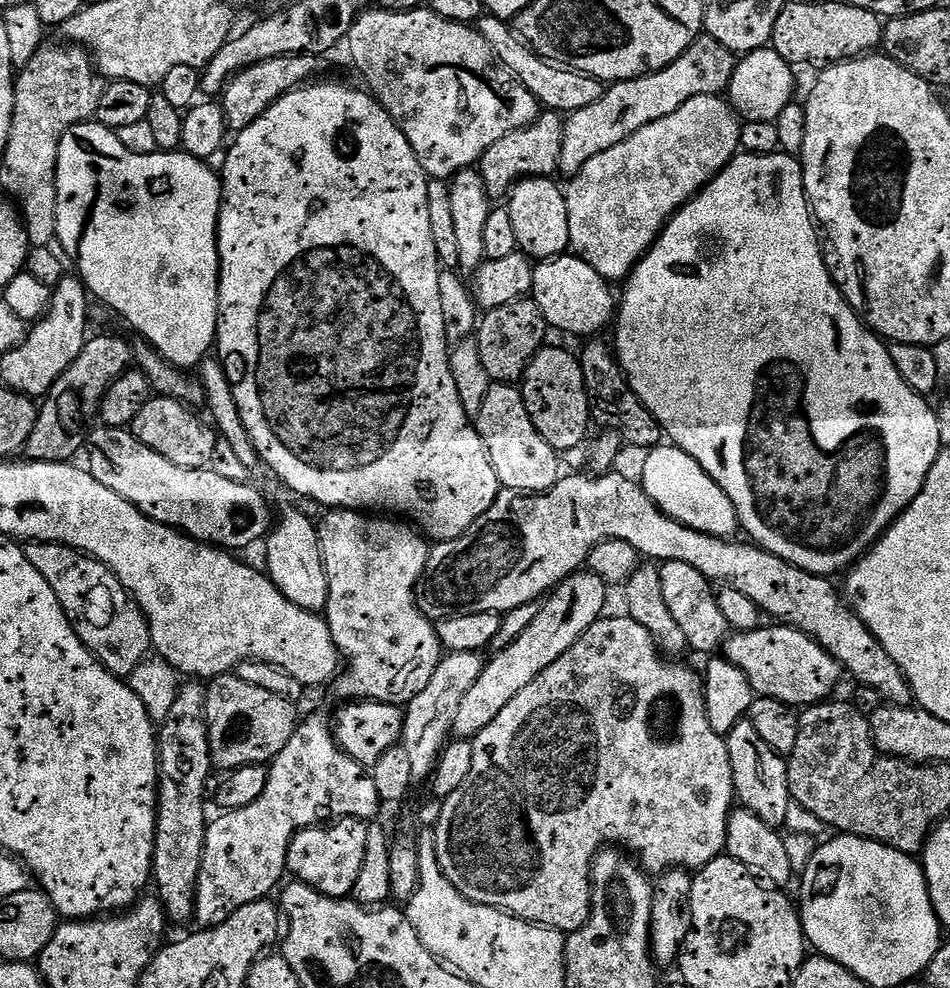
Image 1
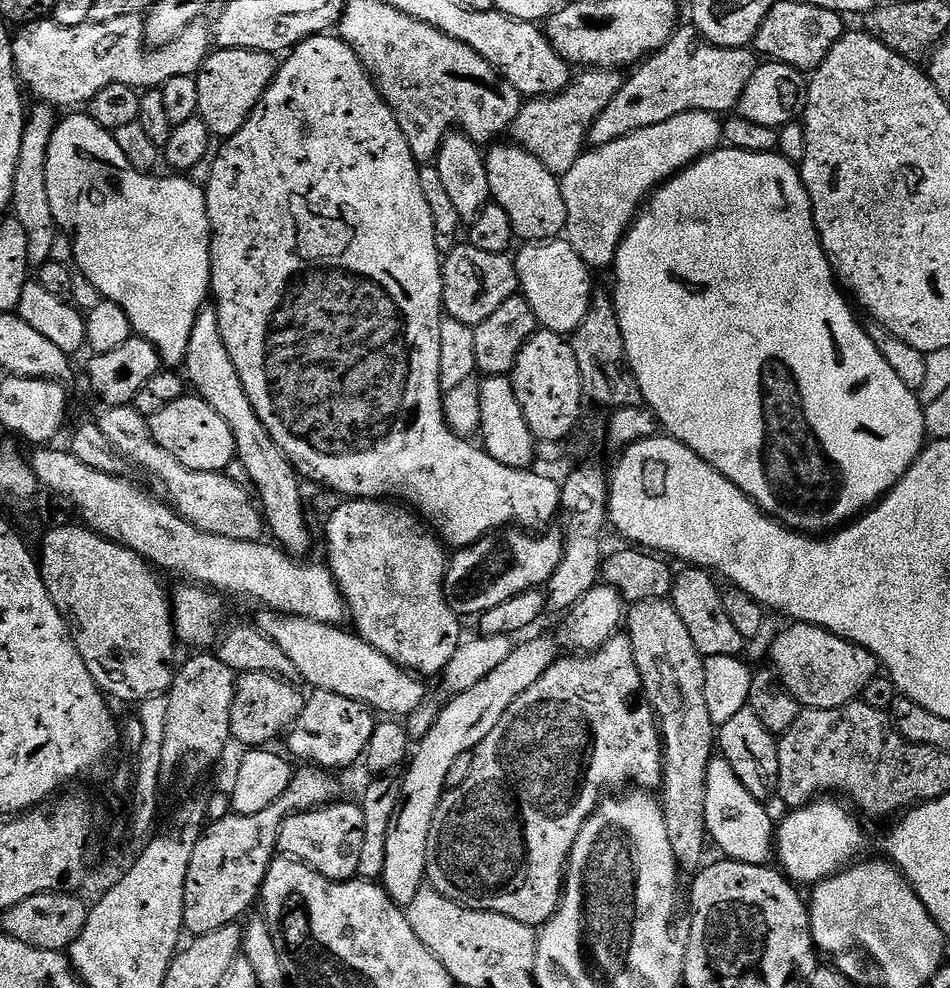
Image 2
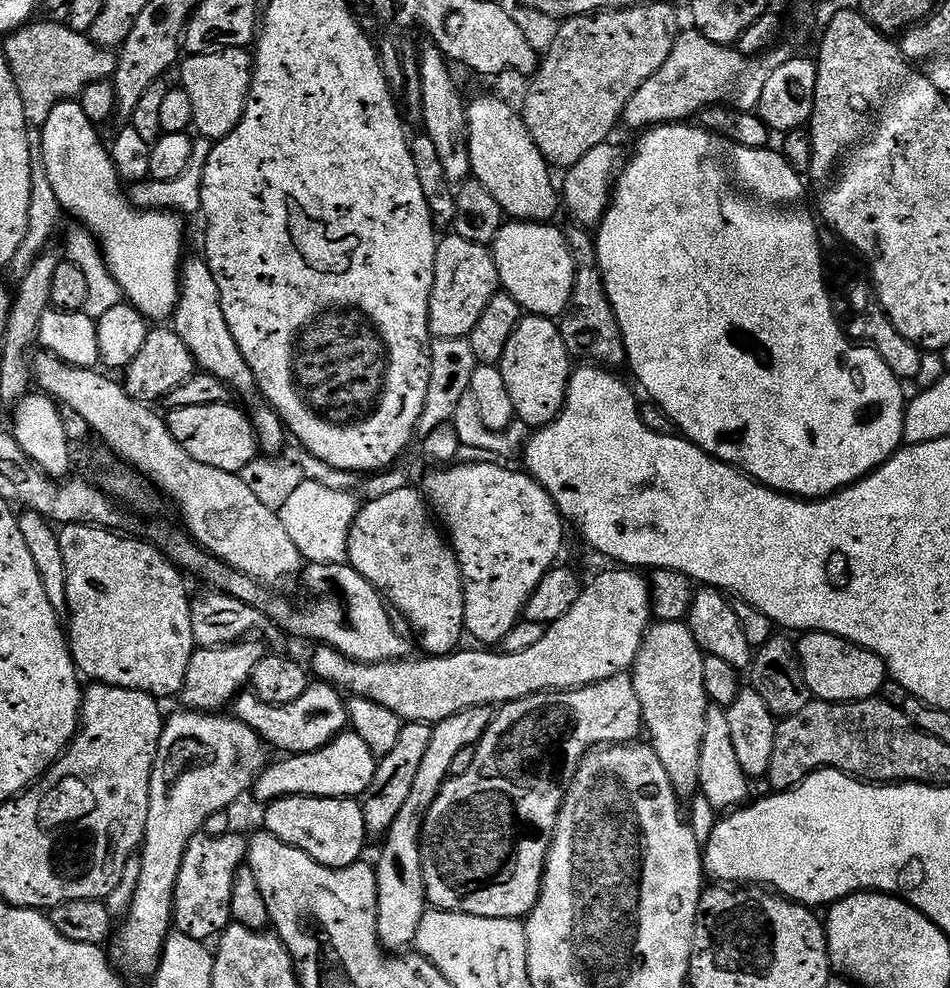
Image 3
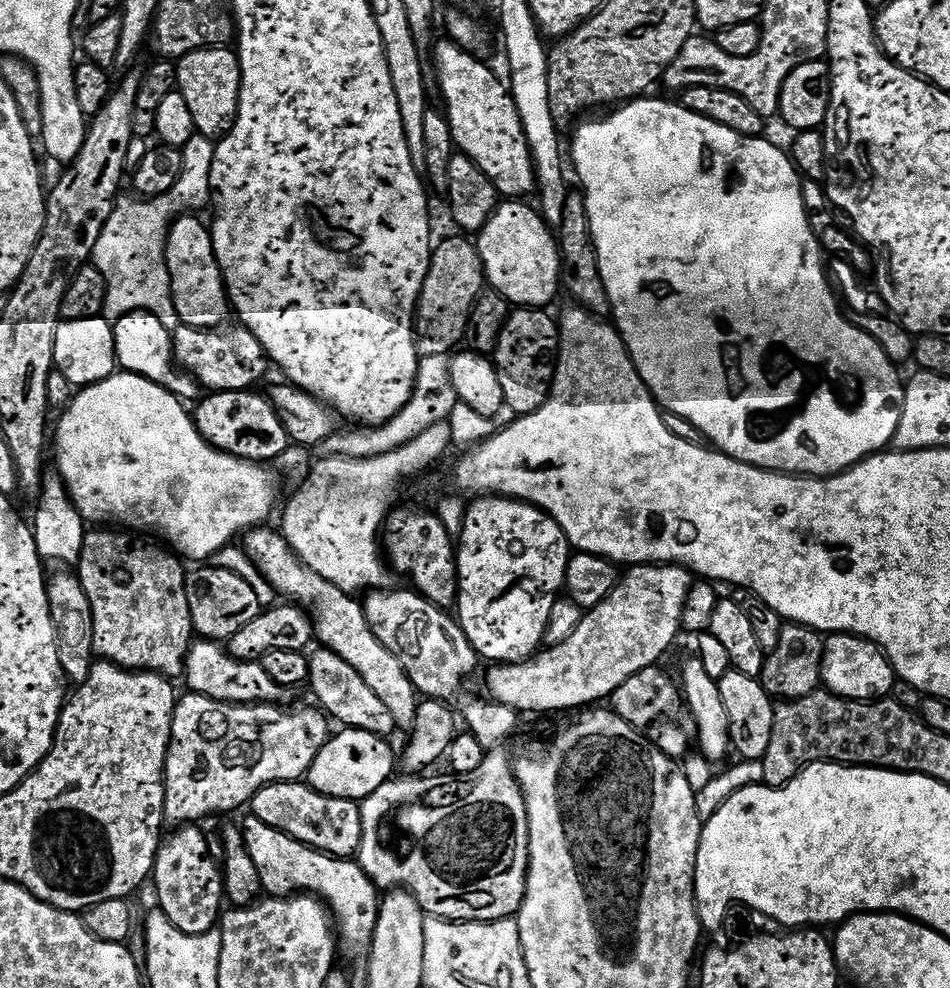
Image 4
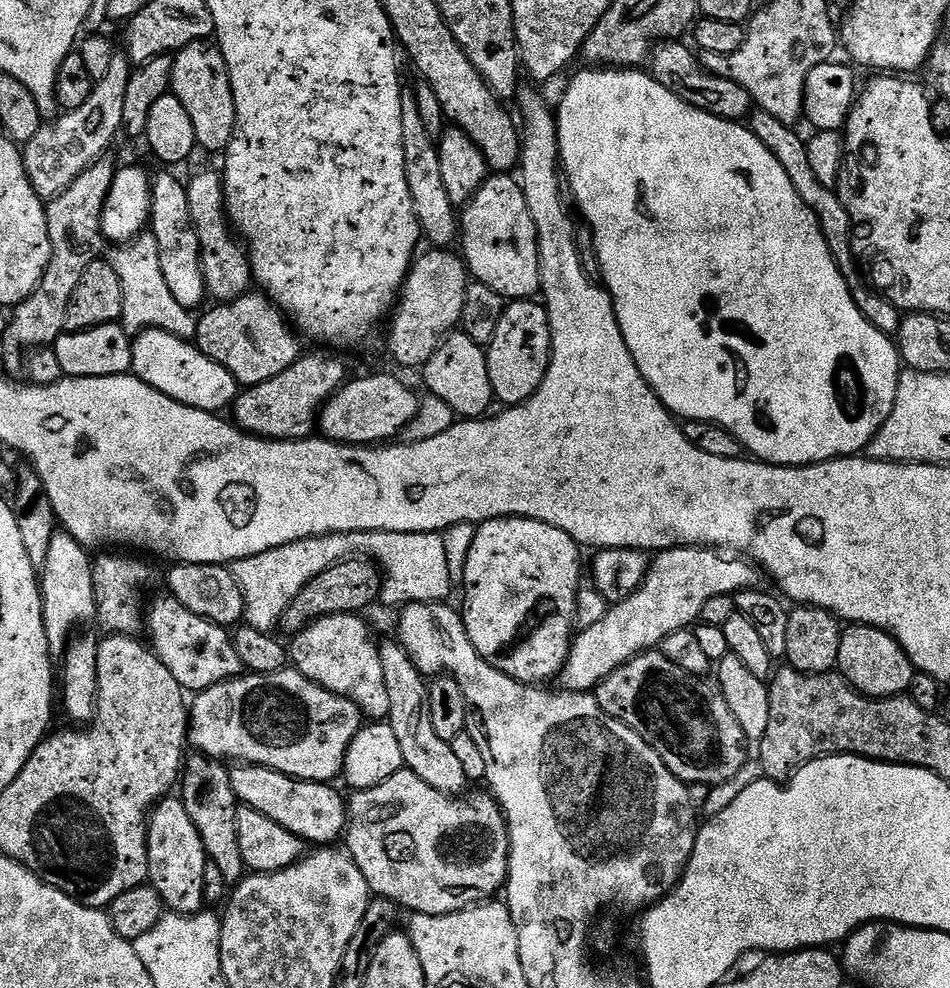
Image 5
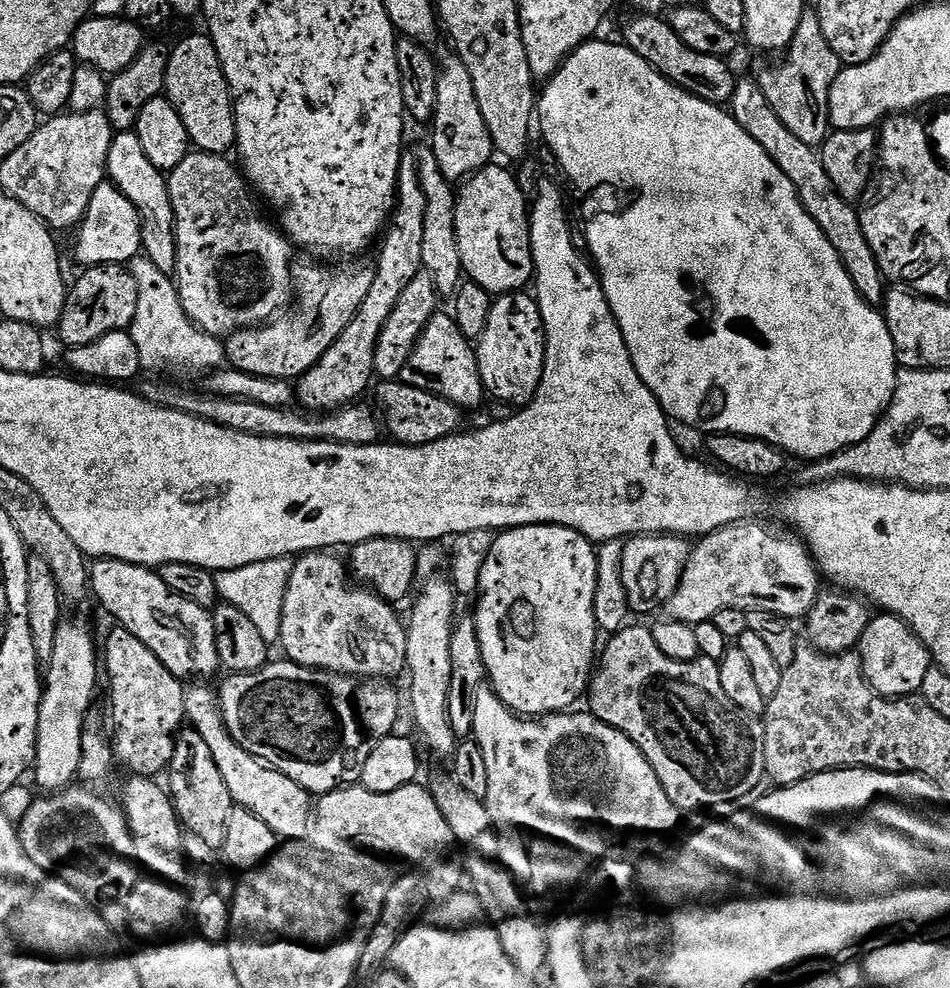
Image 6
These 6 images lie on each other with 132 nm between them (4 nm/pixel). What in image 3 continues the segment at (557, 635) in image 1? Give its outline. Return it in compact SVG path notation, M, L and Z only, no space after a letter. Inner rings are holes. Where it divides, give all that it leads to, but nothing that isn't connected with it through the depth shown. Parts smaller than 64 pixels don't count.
M491 707L487 708L468 708L464 712L454 714L450 718L441 720L435 725L430 738L430 747L426 750L425 757L422 758L422 766L418 769L418 775L414 778L414 790L406 798L402 805L402 810L398 818L394 818L394 826L383 837L384 849L380 852L380 861L375 861L376 881L378 882L378 934L380 943L388 950L404 950L409 946L415 945L418 926L422 922L426 911L426 897L424 894L424 875L422 874L422 854L420 853L420 831L424 828L424 819L430 810L430 806L438 798L440 788L452 776L452 763L454 758L461 750L475 748L480 739L484 737L484 732L488 725L492 723L494 712Z

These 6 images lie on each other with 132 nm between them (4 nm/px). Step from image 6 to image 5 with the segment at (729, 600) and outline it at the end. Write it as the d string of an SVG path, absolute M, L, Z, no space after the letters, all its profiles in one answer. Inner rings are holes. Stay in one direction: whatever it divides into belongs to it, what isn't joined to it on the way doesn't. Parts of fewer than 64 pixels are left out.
M681 546L655 553L642 586L630 598L611 605L602 622L594 622L594 626L573 639L568 661L558 677L559 687L570 692L591 693L626 662L663 645L670 634L691 629L700 620L702 606L710 598L756 588L761 576L757 565L732 556L735 555L708 546Z

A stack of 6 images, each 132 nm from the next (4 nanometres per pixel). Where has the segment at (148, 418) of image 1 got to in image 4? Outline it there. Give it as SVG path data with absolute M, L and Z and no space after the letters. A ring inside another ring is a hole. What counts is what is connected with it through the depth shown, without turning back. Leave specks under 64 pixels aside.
M249 390L214 392L205 395L195 405L196 412L194 408L196 428L202 434L204 441L218 451L236 456L239 460L274 462L289 448L290 441L267 395L260 393L259 396L258 393L259 391Z

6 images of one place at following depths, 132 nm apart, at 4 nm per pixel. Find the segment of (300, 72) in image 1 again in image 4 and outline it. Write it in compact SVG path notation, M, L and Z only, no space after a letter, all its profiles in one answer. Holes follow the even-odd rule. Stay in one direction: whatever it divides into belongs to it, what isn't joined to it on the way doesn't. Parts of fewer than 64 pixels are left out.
M231 47L199 48L182 59L175 61L176 86L186 98L186 106L190 106L190 114L194 118L197 133L209 138L223 138L236 124L236 111L240 105L240 58Z

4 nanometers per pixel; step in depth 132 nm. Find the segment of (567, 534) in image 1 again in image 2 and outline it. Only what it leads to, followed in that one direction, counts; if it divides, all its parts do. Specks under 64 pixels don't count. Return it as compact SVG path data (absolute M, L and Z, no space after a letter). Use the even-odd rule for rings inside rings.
M515 526L488 533L483 539L474 542L468 548L459 549L448 561L448 569L444 575L444 596L448 605L461 618L478 618L486 610L494 610L494 606L502 606L510 598L523 592L531 592L547 585L548 579L558 570L558 562L564 553L564 538L559 531L545 531L533 534L531 531Z

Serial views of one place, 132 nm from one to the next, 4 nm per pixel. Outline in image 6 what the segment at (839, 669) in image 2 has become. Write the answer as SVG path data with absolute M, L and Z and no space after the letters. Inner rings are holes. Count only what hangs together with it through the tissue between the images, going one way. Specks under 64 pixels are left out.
M887 614L873 615L872 620L866 626L866 634L862 634L860 639L858 655L868 685L880 696L917 695L922 686L922 681L926 678L926 670L934 667L932 656L928 653L928 648L922 642L922 638L918 638L918 634L914 634L914 630L906 622L902 622L902 618Z

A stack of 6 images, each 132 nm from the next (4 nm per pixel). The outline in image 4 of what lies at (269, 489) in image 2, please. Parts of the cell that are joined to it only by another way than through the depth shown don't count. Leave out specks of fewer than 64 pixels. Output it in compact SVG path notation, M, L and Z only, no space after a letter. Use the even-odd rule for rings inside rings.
M185 214L176 217L172 229L168 231L166 242L166 254L164 260L170 270L170 282L172 283L172 297L174 306L180 315L181 324L189 324L191 328L219 328L230 316L230 301L228 289L224 287L224 275L218 266L218 258L214 254L214 242L212 233L207 223L200 221L201 217L196 214Z

